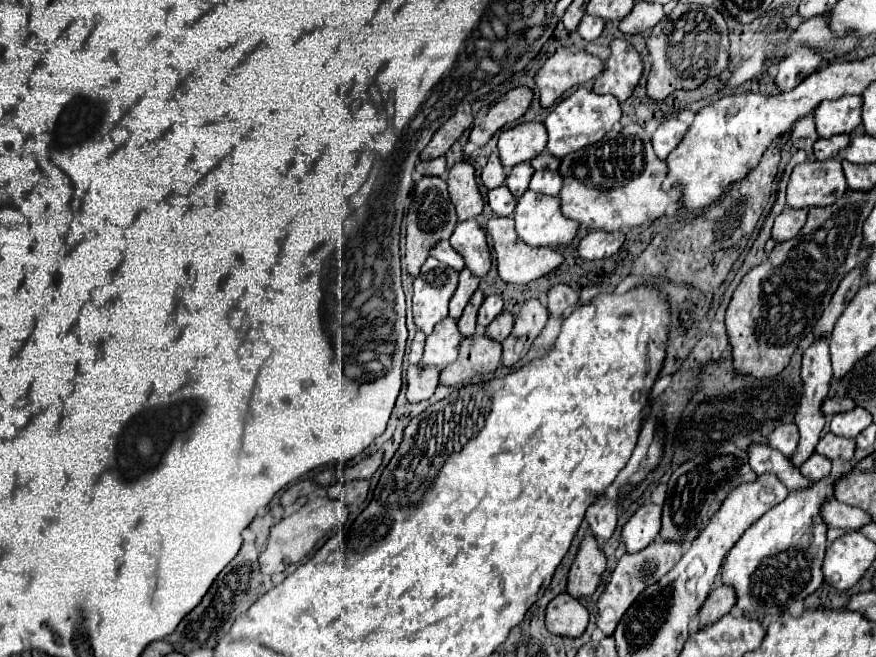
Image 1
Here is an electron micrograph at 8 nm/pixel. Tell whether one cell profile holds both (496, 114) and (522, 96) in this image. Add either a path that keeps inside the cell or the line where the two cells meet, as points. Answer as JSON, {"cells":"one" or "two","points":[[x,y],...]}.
{"cells":"one","points":[[509,105]]}

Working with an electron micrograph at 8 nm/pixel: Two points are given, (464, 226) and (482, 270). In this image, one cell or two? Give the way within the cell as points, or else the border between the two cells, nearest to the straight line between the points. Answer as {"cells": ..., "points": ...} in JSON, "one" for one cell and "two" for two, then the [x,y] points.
{"cells":"one","points":[[469,248]]}

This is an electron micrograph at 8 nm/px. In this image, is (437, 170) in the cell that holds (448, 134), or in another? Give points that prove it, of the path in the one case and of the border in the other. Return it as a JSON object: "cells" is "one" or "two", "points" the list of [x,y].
{"cells":"two","points":[[420,160],[427,162],[432,161],[437,157],[445,156]]}

